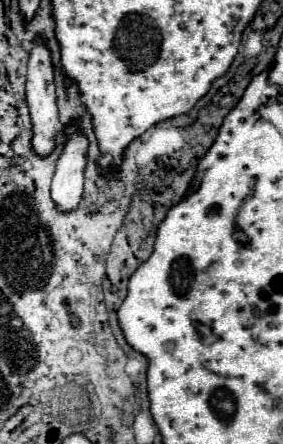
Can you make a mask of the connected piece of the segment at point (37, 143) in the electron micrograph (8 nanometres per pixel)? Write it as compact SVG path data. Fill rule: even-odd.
M39 35L33 41L33 47L29 51L27 61L27 103L33 119L33 149L39 155L47 155L55 147L55 135L59 131L59 117L57 117L57 105L55 105L55 81L53 81L53 63L51 63L51 51L45 43L45 39Z

